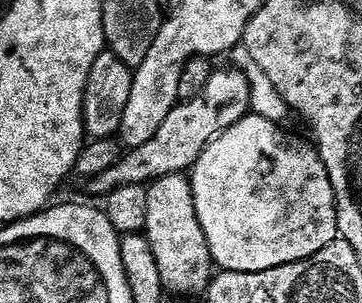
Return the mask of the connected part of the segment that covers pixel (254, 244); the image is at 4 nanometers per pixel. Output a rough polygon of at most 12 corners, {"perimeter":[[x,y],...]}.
{"perimeter":[[248,113],[189,168],[212,264],[337,237],[310,142]]}

